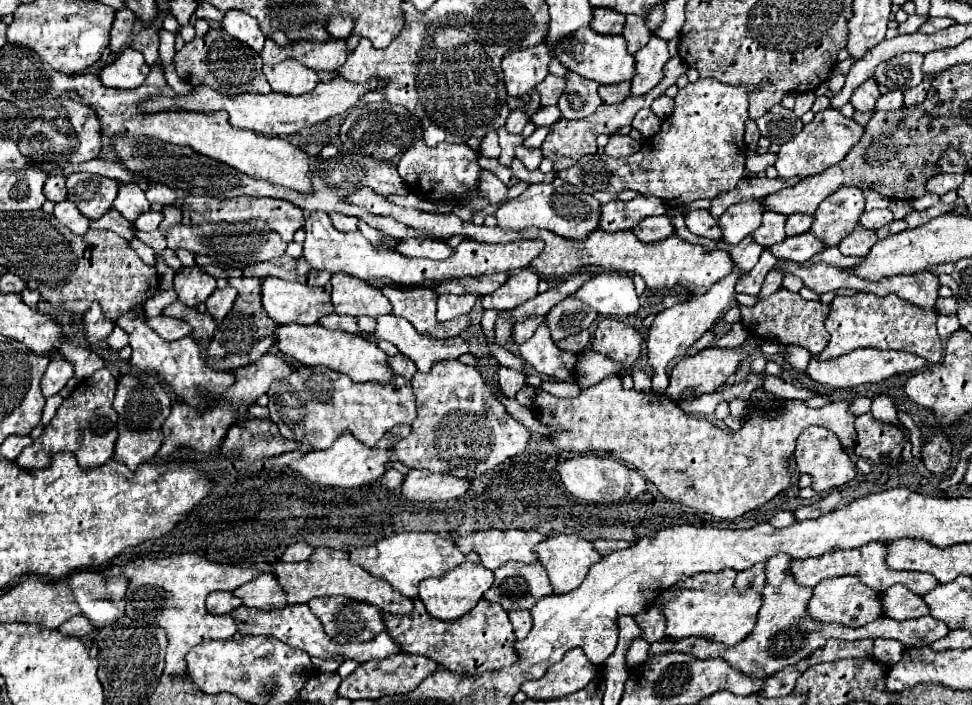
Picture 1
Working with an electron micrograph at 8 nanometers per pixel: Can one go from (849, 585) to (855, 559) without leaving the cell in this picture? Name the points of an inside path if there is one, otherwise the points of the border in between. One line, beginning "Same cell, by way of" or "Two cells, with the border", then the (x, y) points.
Two cells, with the border (814, 588), (828, 578), (857, 576), (864, 586), (868, 586), (868, 588), (882, 596)

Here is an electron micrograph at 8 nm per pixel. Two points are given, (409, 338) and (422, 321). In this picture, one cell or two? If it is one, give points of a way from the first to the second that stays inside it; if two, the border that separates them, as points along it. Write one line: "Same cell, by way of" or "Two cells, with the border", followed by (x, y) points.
Two cells, with the border (391, 313), (409, 320), (415, 327), (415, 330), (423, 336), (435, 338), (435, 340), (448, 340), (448, 338), (460, 336)

